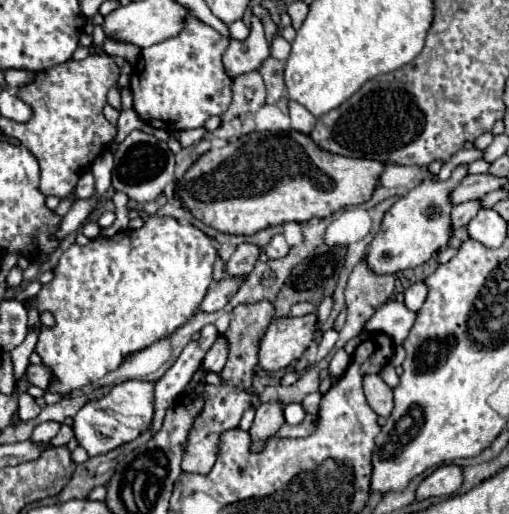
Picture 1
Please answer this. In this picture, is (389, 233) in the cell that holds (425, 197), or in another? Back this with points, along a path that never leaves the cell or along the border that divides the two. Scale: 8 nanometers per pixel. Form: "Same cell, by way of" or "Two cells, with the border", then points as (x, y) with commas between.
Same cell, by way of (416, 215), (401, 235)

